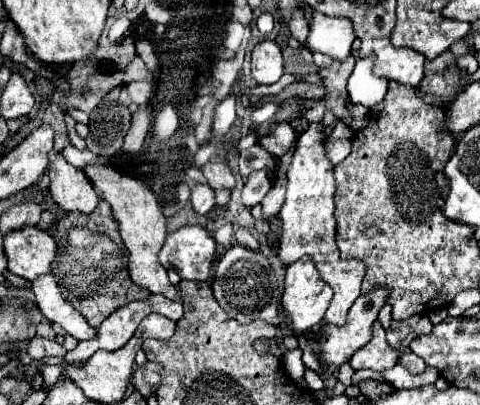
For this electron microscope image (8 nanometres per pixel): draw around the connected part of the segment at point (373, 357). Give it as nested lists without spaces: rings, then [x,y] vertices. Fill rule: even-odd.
[[[374,322],[374,326],[372,326],[372,340],[366,346],[362,346],[350,358],[350,366],[354,370],[360,370],[360,368],[386,370],[386,368],[392,368],[396,364],[396,358],[398,358],[398,354],[388,346],[384,328],[378,322]]]

